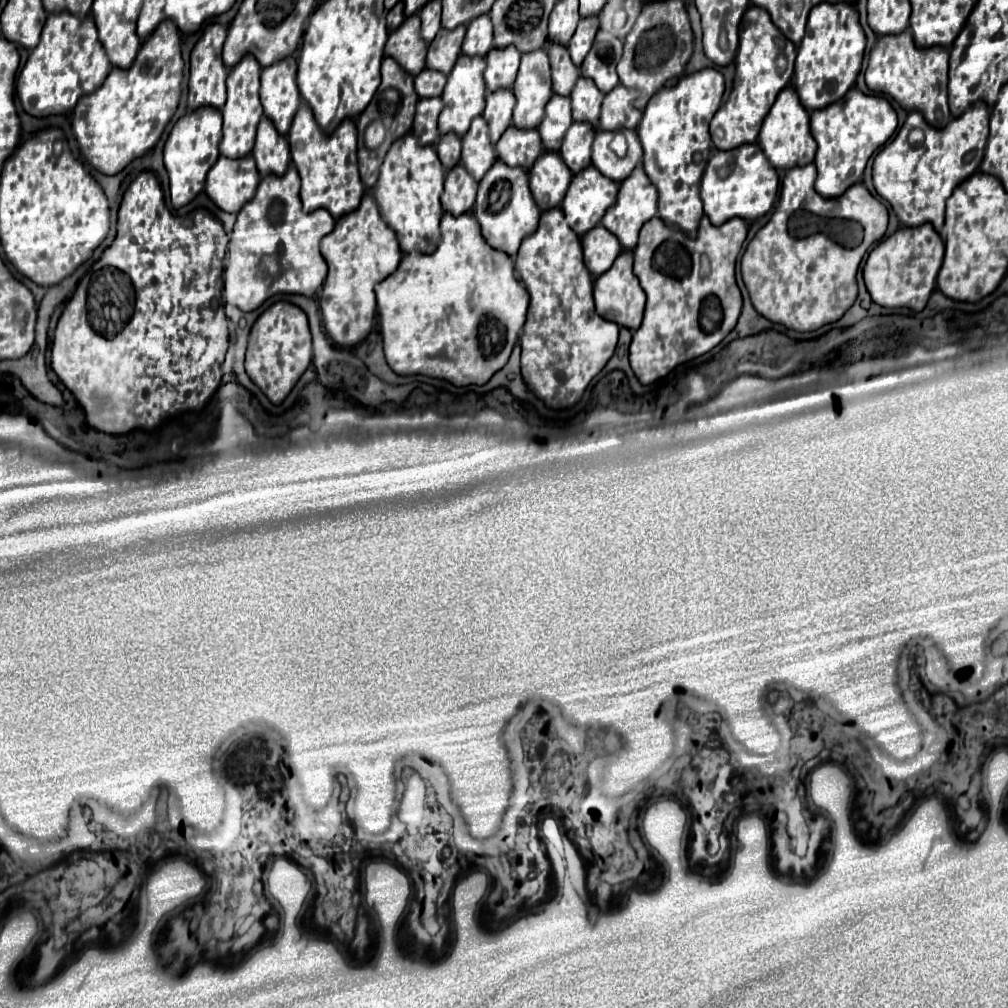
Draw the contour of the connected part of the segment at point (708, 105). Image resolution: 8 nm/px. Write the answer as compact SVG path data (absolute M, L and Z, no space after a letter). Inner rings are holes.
M704 68L700 72L684 76L672 88L658 90L658 94L654 94L654 98L650 98L650 102L648 102L648 106L644 110L642 122L636 128L636 134L638 134L638 138L642 142L642 148L644 148L644 170L646 170L648 178L650 178L650 182L656 186L658 196L660 196L658 198L660 218L666 224L678 226L690 238L696 236L700 218L704 216L702 200L700 200L700 178L702 178L702 172L706 168L706 162L710 160L708 124L710 124L712 116L716 114L716 110L720 108L722 94L724 94L724 76L714 68Z

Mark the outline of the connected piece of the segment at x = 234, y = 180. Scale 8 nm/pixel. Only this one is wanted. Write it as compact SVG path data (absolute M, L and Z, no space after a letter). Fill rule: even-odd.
M220 156L218 162L212 166L212 170L208 172L208 178L206 178L206 194L210 196L210 200L220 210L238 214L242 210L242 206L254 198L258 184L260 184L260 174L258 174L258 168L256 168L256 162L254 162L252 156L238 158L238 160Z

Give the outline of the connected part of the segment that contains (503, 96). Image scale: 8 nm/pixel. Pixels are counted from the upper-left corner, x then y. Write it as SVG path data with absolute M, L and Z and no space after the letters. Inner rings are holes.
M496 90L486 96L486 110L484 110L484 120L490 128L490 140L496 144L504 130L512 124L512 110L514 110L516 98L510 90Z

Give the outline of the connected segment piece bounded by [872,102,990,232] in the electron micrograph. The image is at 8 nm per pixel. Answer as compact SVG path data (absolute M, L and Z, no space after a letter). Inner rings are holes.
M976 102L966 114L954 118L946 130L934 130L926 124L920 112L910 112L904 126L896 134L890 146L884 146L874 158L874 188L876 192L890 202L898 220L904 226L922 226L932 224L936 232L944 226L944 206L956 186L966 178L976 174L988 140L988 120L990 108L984 102ZM912 128L922 128L926 140L922 146L908 144L908 132Z

